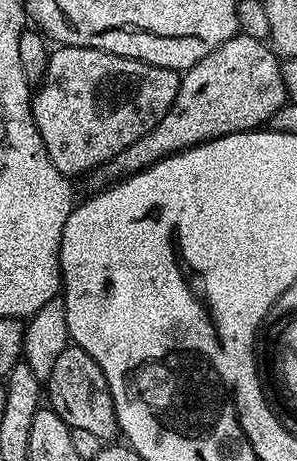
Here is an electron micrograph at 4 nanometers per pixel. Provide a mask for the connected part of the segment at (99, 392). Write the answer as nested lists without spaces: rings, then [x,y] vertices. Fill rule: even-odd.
[[[70,344],[54,363],[47,381],[47,400],[53,411],[59,414],[73,429],[89,431],[103,442],[117,438],[117,415],[114,400],[98,363],[81,347]],[[50,400],[50,401],[49,401]]]

